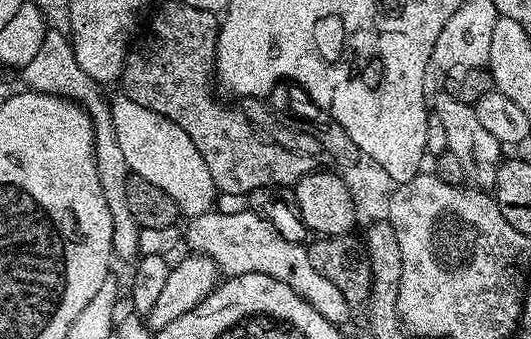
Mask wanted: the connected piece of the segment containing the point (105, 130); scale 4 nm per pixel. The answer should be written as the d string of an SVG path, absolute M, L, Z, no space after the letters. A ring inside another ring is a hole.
M47 31L40 44L40 50L33 55L32 62L20 70L20 76L27 89L31 92L43 92L53 96L62 96L65 100L72 100L80 104L94 123L94 157L96 158L96 178L100 178L100 190L104 190L104 202L108 202L108 210L112 214L112 254L110 255L110 275L118 283L118 291L123 297L129 298L132 294L132 282L136 278L136 266L144 255L141 248L144 230L132 218L128 210L128 186L132 173L128 163L124 160L120 150L119 139L116 138L116 129L113 125L110 101L104 95L103 89L76 62L76 54L72 50L67 33Z

